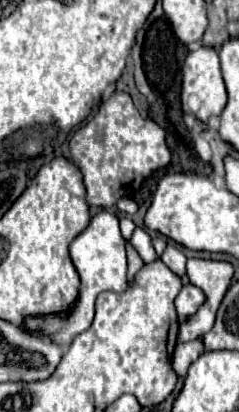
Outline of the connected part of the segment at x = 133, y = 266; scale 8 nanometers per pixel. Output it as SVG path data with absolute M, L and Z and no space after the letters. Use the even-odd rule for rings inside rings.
M128 241L128 245L126 245L126 255L128 255L128 279L134 279L134 275L142 269L144 263L142 263L138 251L132 247L130 241Z

